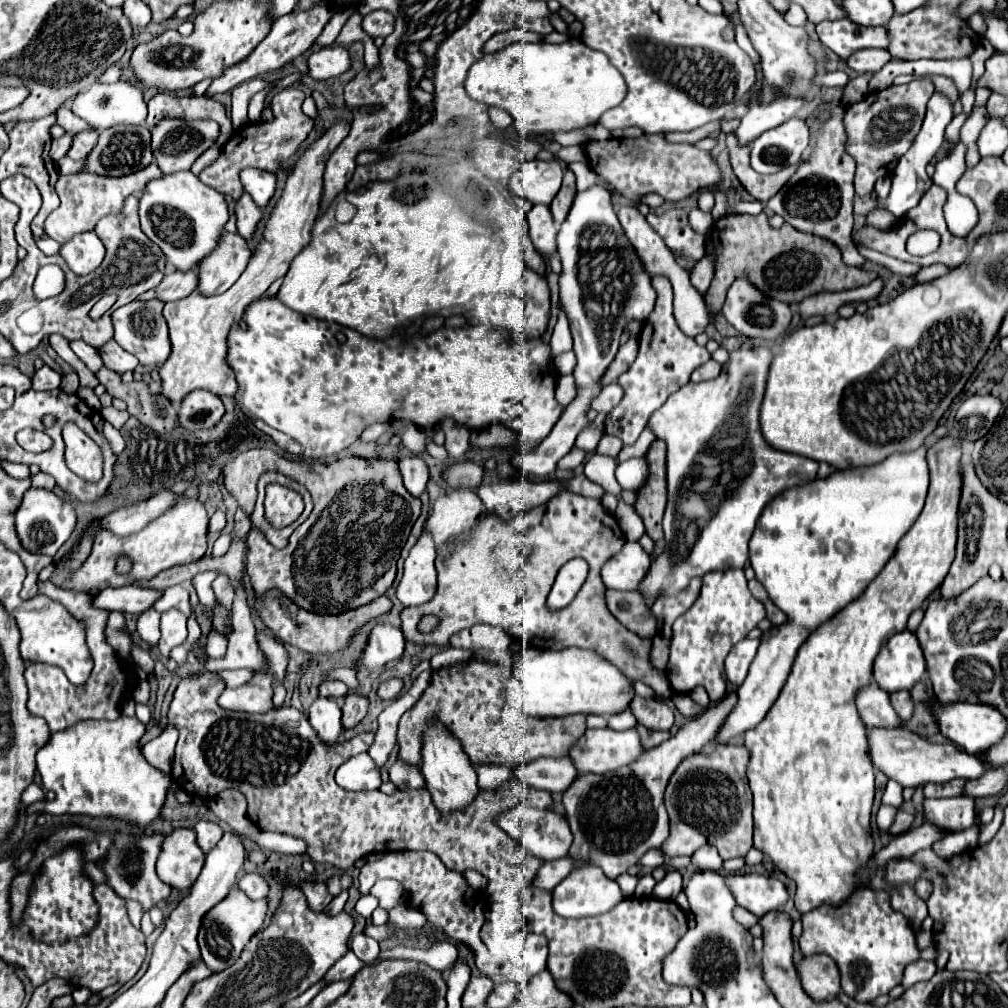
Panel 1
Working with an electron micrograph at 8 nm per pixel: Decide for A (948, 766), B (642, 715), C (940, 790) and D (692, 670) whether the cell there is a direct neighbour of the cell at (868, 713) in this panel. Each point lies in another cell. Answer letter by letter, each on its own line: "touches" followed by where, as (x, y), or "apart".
A: touches (884, 727)
B: apart
C: apart
D: apart

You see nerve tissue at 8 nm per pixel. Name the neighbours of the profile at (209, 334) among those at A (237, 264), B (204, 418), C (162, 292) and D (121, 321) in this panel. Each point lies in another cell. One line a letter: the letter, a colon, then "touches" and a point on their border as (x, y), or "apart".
A: touches (228, 287)
B: touches (201, 389)
C: touches (181, 298)
D: touches (168, 334)

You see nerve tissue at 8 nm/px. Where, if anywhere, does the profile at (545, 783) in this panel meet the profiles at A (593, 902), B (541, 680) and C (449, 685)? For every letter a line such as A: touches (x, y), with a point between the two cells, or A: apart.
A: apart
B: apart
C: touches (539, 757)

